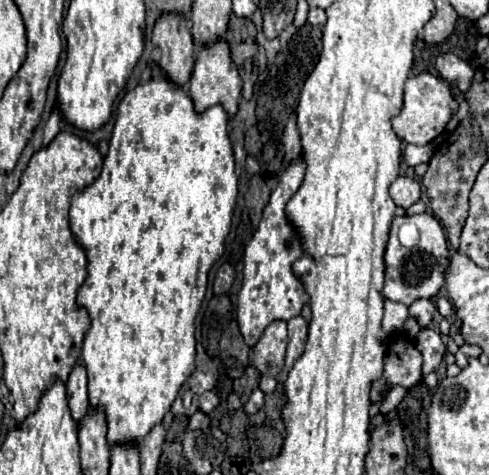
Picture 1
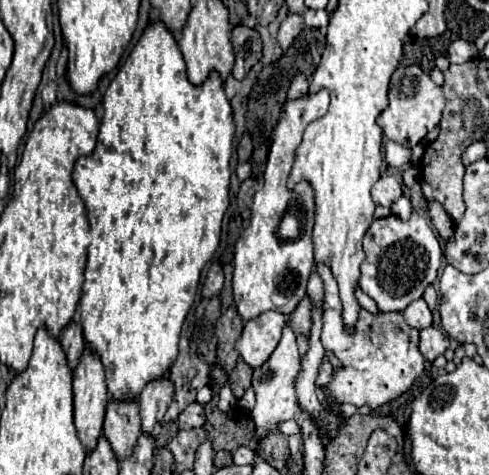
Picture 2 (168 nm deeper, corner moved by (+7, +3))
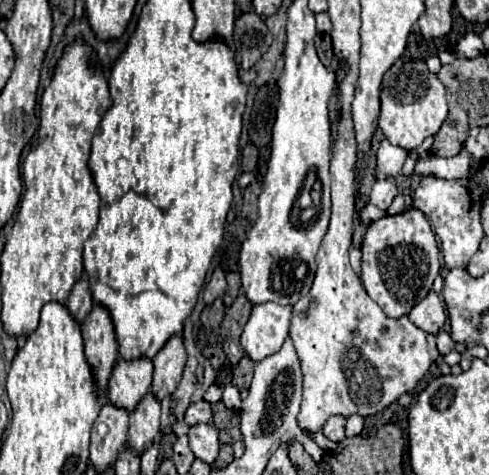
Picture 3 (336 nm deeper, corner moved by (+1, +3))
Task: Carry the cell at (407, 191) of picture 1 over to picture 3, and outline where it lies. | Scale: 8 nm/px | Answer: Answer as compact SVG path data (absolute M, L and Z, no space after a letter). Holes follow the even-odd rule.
M387 177L387 179L379 179L375 185L373 185L373 191L369 195L369 203L377 205L379 209L387 209L393 199L397 195L397 185L395 185L395 179Z

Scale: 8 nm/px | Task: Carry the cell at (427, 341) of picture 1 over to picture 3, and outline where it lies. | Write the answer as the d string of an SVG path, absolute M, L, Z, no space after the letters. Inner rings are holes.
M439 331L437 333L437 351L441 353L441 355L447 355L449 351L453 351L455 349L455 341L451 339L451 335L447 333L447 331Z

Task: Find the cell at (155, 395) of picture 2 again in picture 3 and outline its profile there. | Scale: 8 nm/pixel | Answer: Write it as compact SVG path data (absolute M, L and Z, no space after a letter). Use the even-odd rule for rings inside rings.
M181 335L171 337L171 341L167 341L167 345L153 359L155 371L153 371L151 393L155 395L155 399L163 401L165 397L175 393L185 369L185 361L187 361L187 353Z

